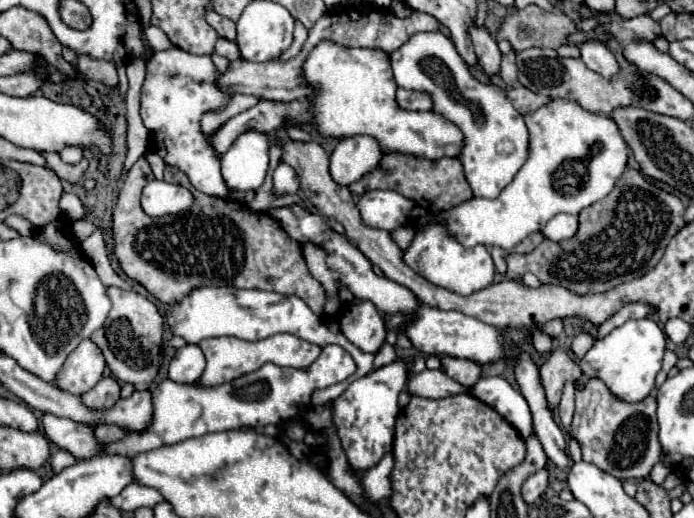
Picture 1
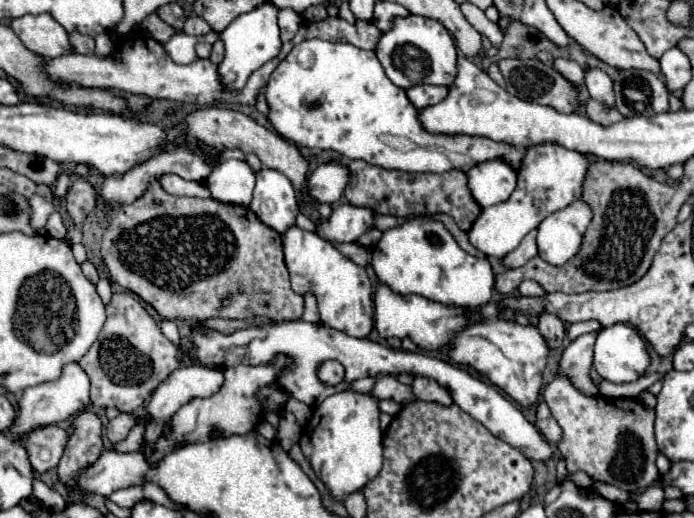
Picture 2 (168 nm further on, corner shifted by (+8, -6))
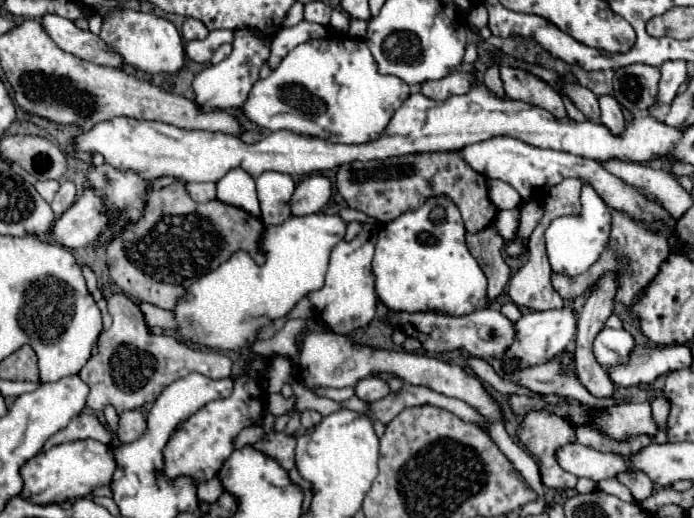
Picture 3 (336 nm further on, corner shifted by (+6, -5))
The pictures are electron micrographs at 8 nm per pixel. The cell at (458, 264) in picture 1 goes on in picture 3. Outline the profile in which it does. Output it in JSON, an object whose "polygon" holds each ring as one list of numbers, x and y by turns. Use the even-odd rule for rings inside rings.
{"polygon":[[436,196,426,200,418,210,406,212,400,218,392,220,378,232,376,254,374,254,374,276,376,276,376,294,386,304,388,310,404,310,404,312,422,312,422,310,436,310,452,316,464,316,474,310,480,310,488,304,488,280,478,266,476,258,470,254,464,242,464,224,460,218,458,208,446,196],[440,206,444,208,444,222,436,224,430,214]]}

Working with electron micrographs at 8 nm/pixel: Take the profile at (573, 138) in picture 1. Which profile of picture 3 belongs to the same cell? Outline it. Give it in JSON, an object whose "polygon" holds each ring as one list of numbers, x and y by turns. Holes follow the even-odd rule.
{"polygon":[[512,208,512,210,498,210,492,228,502,236,504,244,510,244,520,228,520,208]]}

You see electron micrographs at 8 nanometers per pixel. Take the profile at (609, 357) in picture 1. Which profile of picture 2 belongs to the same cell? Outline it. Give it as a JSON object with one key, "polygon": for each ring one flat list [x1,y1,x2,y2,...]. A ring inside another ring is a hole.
{"polygon":[[612,325,604,327,596,337,594,369,612,383,630,383,646,371,650,355,646,343,634,327]]}

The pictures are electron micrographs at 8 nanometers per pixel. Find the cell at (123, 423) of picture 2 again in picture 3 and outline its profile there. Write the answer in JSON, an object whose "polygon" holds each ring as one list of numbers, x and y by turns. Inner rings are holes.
{"polygon":[[126,410,120,414,116,436,122,444,134,442,136,438,142,436,144,430,146,430,146,418,140,410]]}

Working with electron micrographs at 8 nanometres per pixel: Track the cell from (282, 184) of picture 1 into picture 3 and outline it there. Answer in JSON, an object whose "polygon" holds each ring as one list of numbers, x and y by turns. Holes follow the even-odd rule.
{"polygon":[[264,172,256,178,256,190,260,200,260,212,264,224,280,226,292,218,290,200,294,194,294,180,290,174,282,172]]}

